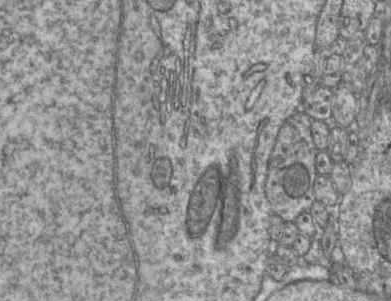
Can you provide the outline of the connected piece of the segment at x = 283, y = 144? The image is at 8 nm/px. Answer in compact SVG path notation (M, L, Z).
M302 110L288 117L279 131L270 156L265 193L273 213L280 216L284 222L295 222L302 212L310 210L316 200L313 185L318 176L318 149L312 138L311 123L312 119Z

